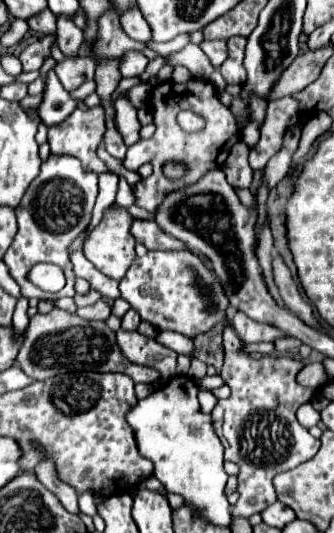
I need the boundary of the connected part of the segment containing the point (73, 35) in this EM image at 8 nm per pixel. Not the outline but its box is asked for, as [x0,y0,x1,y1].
[58,16,82,58]

